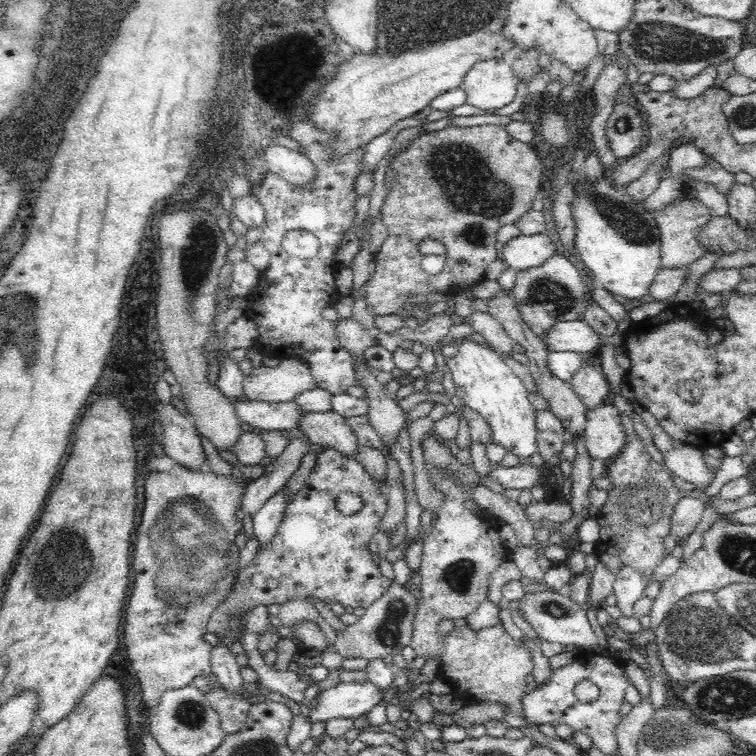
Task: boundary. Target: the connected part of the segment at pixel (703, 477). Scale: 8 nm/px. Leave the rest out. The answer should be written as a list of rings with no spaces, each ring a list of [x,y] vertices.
[[[635,405],[635,411],[641,416],[652,434],[654,446],[663,453],[664,466],[667,470],[676,477],[695,484],[696,489],[708,488],[716,477],[716,473],[706,465],[703,450],[697,450],[692,445],[672,438],[672,435],[664,431],[660,422],[644,406]]]

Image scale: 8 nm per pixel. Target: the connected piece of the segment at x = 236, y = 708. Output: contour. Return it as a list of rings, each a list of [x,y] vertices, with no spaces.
[[[214,685],[212,690],[206,693],[206,698],[221,716],[221,727],[226,734],[231,735],[244,728],[253,704],[242,693],[230,693]]]

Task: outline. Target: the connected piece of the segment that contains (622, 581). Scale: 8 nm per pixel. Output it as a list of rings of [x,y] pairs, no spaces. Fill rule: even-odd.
[[[622,566],[616,574],[614,593],[617,597],[617,606],[622,616],[636,617],[634,614],[635,603],[645,596],[647,578],[631,566]]]

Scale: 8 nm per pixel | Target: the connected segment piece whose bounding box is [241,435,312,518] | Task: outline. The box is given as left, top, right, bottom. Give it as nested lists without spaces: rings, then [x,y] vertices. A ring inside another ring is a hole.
[[[303,435],[291,439],[282,455],[266,466],[264,474],[250,482],[241,500],[244,515],[248,514],[253,518],[272,496],[282,491],[286,480],[300,468],[304,454],[310,452],[311,443]]]

